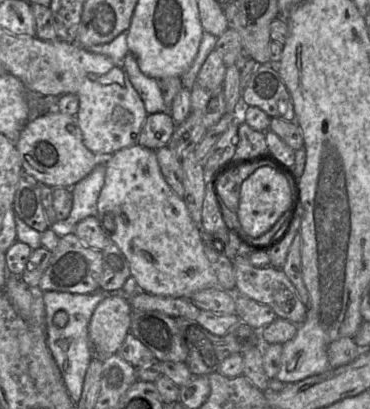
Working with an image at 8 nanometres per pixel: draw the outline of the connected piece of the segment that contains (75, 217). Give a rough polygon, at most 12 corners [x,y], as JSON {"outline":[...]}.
{"outline":[[104,159],[71,188],[73,204],[60,237],[89,216],[98,217],[106,175]]}

